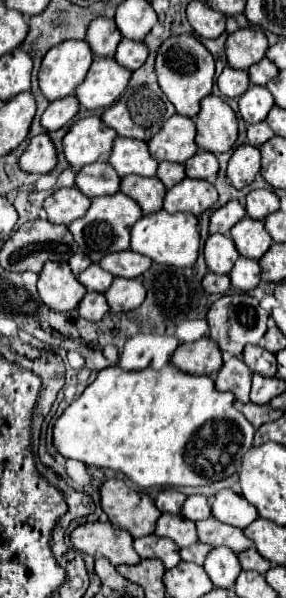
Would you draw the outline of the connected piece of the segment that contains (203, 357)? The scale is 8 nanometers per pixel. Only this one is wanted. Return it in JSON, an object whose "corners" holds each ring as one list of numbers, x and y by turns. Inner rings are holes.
{"corners":[[210,337,180,345,172,355,172,365,192,375,216,375,222,367,222,355,218,345]]}

